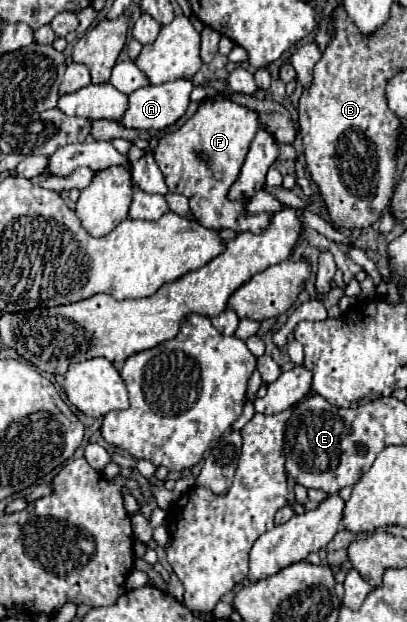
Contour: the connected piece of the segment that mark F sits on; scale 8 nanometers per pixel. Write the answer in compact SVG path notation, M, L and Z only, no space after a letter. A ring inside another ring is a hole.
M221 92L217 96L205 98L199 104L199 110L179 130L159 136L157 146L153 150L153 156L159 162L159 168L165 176L165 182L167 182L171 192L179 192L179 194L189 198L191 212L203 226L207 226L207 228L231 228L231 230L237 230L237 232L253 232L253 234L261 234L261 230L265 230L265 226L269 226L269 212L247 214L245 212L247 200L229 200L227 198L229 188L239 176L243 160L249 152L249 144L251 144L259 126L261 126L259 114L255 110L249 110L249 108L233 102L227 94ZM217 172L221 174L221 178L215 178Z

